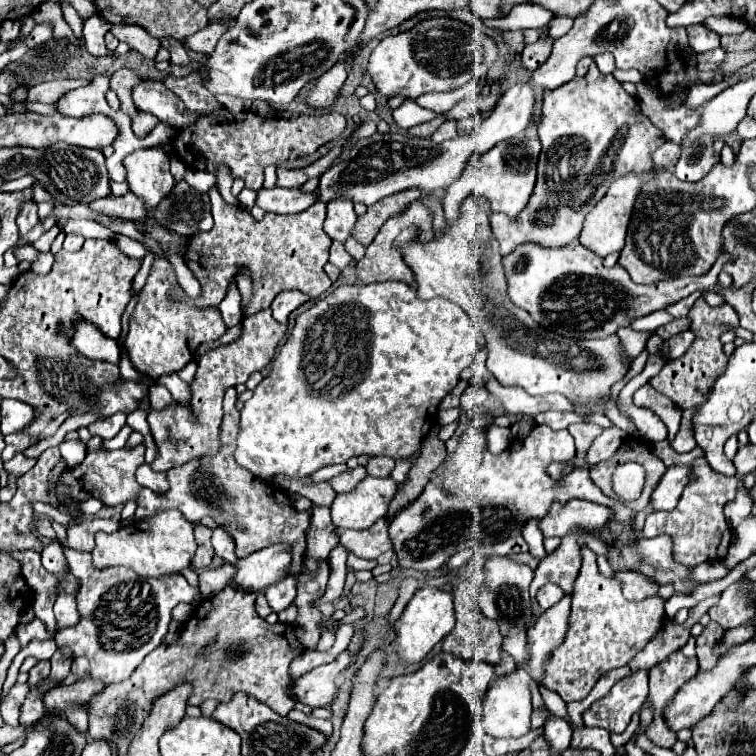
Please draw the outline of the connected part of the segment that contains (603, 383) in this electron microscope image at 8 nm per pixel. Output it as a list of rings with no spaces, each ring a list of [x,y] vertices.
[[[471,194],[461,206],[459,222],[451,224],[441,238],[417,244],[415,228],[399,234],[397,244],[405,250],[407,264],[415,272],[419,298],[441,296],[467,310],[471,322],[487,338],[487,368],[501,384],[519,386],[531,396],[561,392],[573,402],[579,416],[589,418],[591,406],[601,408],[603,400],[611,400],[611,386],[629,370],[619,338],[613,334],[601,340],[557,340],[517,308],[507,296],[499,242],[491,234],[487,212],[489,202],[481,194]]]

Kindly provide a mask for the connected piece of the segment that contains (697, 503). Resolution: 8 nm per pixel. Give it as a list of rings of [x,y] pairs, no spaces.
[[[705,459],[695,461],[695,476],[697,482],[689,484],[679,498],[679,504],[675,510],[669,512],[653,512],[645,520],[645,538],[653,538],[659,534],[669,534],[673,538],[673,558],[675,562],[681,562],[685,566],[697,566],[701,562],[713,562],[721,560],[727,554],[729,542],[731,542],[731,528],[723,516],[723,506],[733,500],[737,478],[727,478],[723,474],[717,474],[709,468]]]

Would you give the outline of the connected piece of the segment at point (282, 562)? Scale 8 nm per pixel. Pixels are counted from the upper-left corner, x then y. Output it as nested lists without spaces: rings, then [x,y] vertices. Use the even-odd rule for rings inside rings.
[[[273,544],[257,550],[247,558],[237,560],[235,584],[243,590],[263,590],[289,576],[289,562],[293,562],[291,550],[285,544]]]

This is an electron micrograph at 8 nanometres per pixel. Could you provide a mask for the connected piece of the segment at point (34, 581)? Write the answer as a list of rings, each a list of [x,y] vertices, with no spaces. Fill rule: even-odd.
[[[13,552],[13,556],[17,560],[21,560],[23,564],[23,576],[27,580],[27,584],[35,590],[35,616],[46,625],[48,631],[55,632],[56,619],[53,612],[53,586],[57,584],[59,576],[49,574],[43,566],[41,566],[41,556],[37,552]]]

